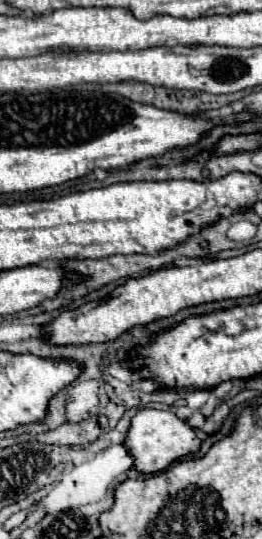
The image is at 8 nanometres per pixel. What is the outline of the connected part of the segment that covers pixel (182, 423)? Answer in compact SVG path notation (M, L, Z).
M146 408L146 410L140 410L132 418L132 426L128 430L124 444L128 446L128 450L134 458L136 470L140 470L144 474L152 474L152 472L160 472L160 470L168 468L178 458L196 454L200 450L202 442L196 436L196 430L186 420L180 420L174 412Z

